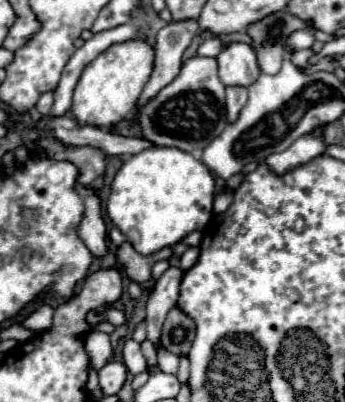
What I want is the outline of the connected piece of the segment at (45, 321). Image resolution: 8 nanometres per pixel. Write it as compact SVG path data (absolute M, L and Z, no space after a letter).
M43 305L23 321L23 327L29 327L33 331L43 333L43 331L51 329L51 317L53 317L53 307L51 305Z

